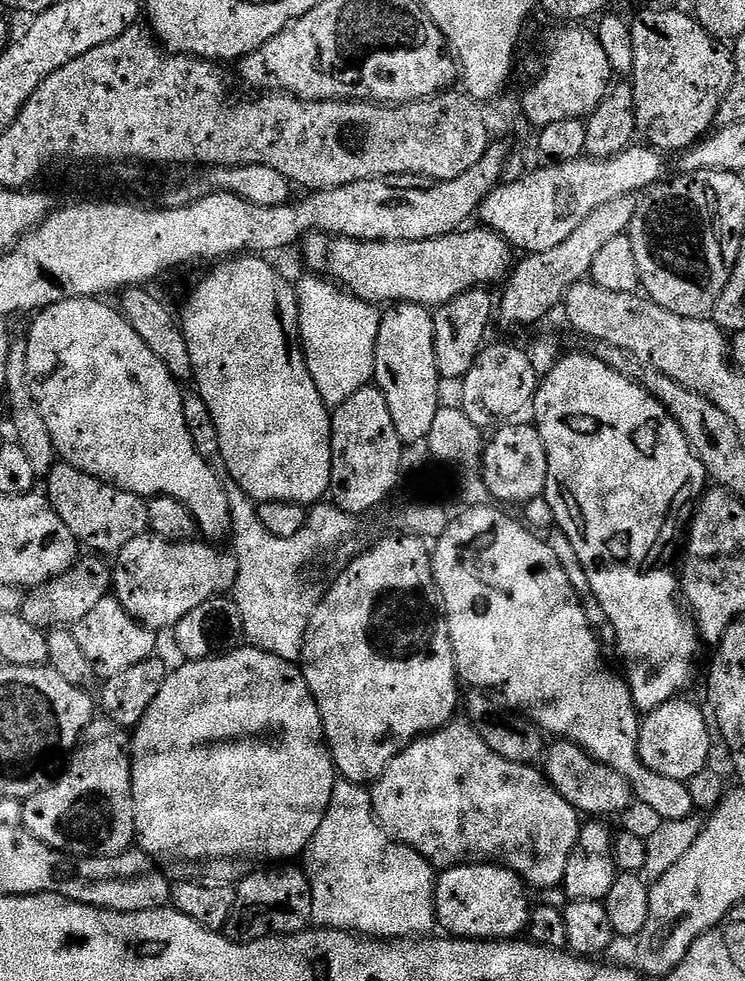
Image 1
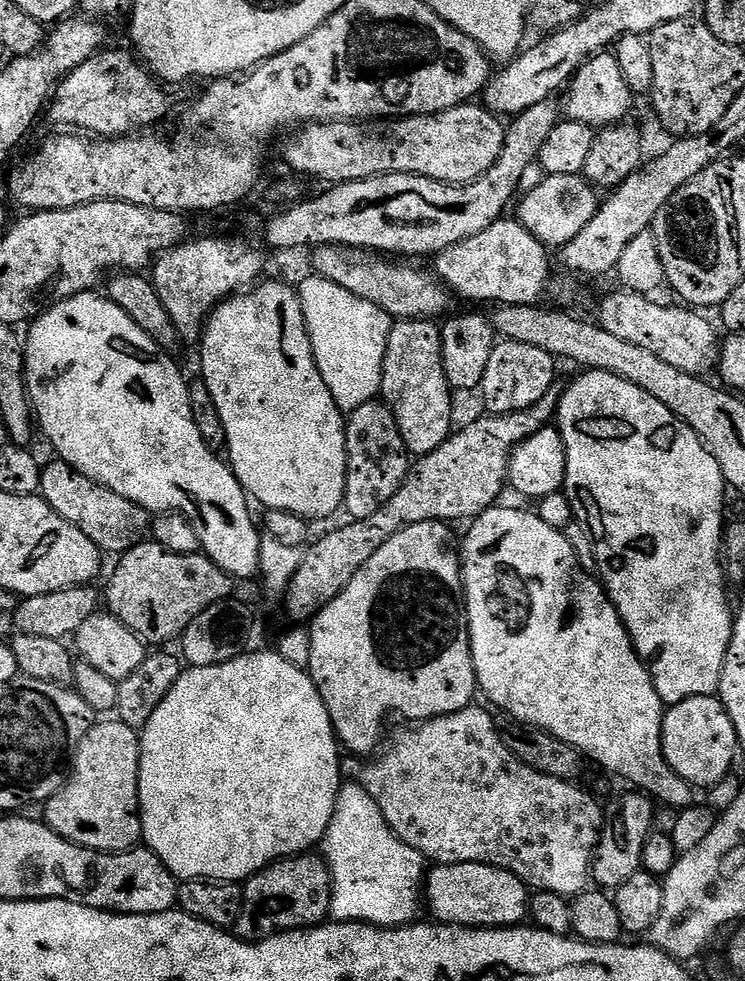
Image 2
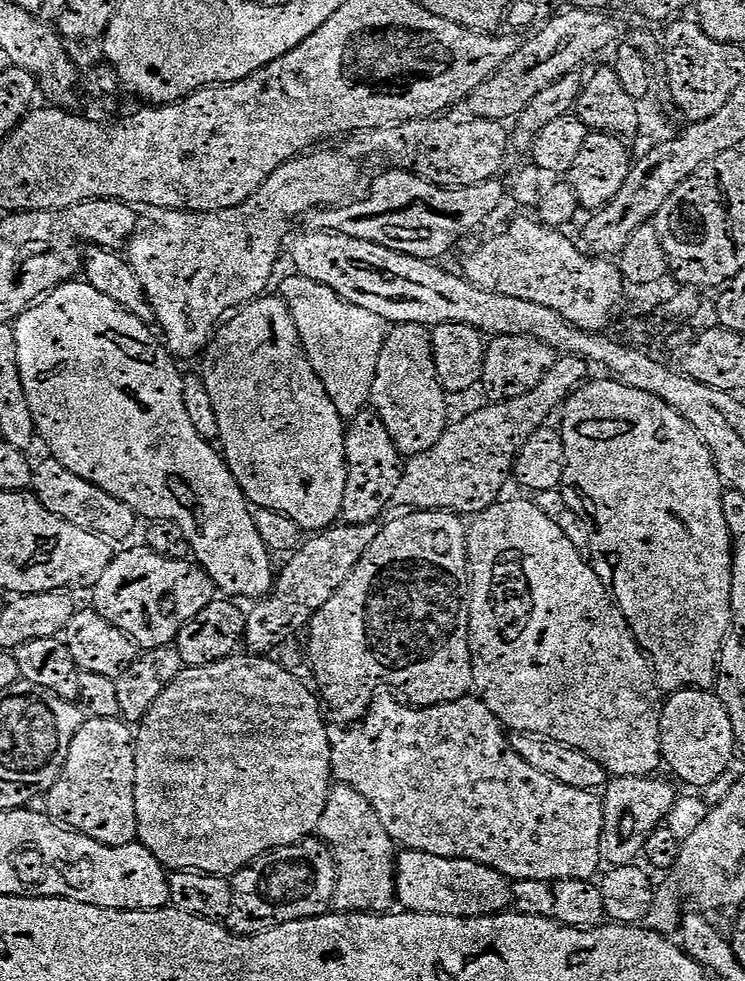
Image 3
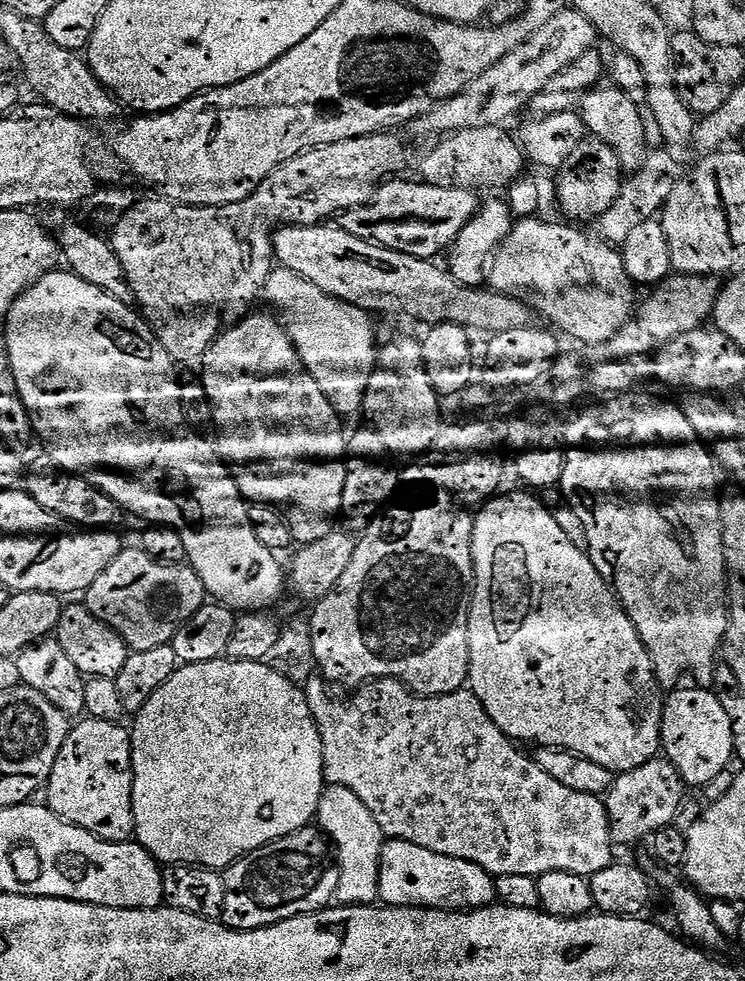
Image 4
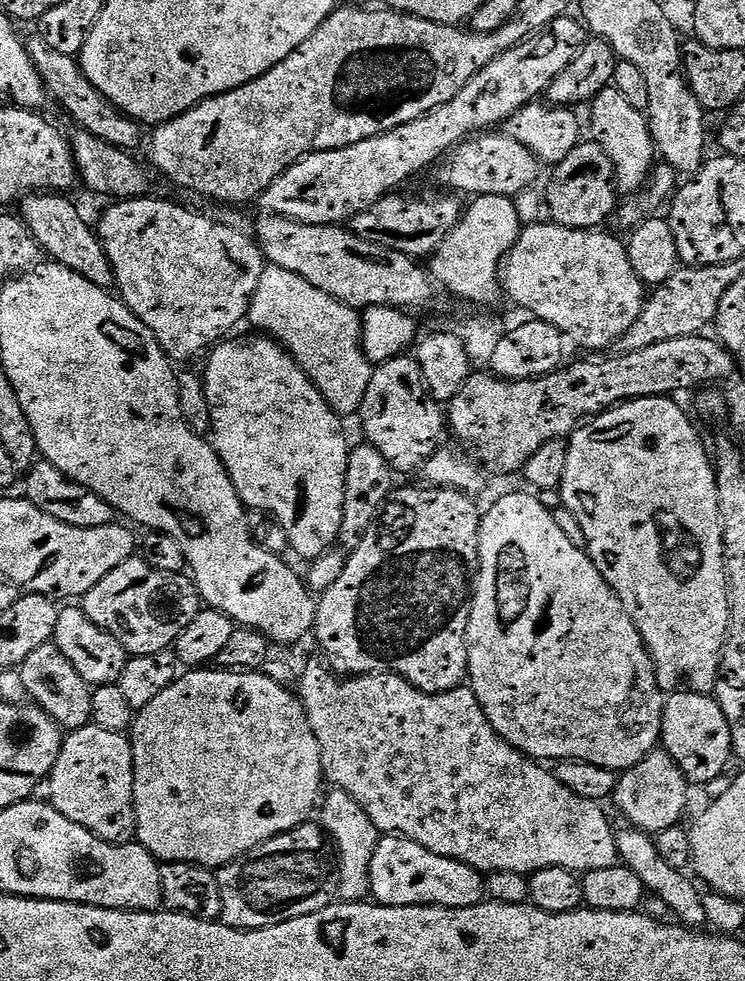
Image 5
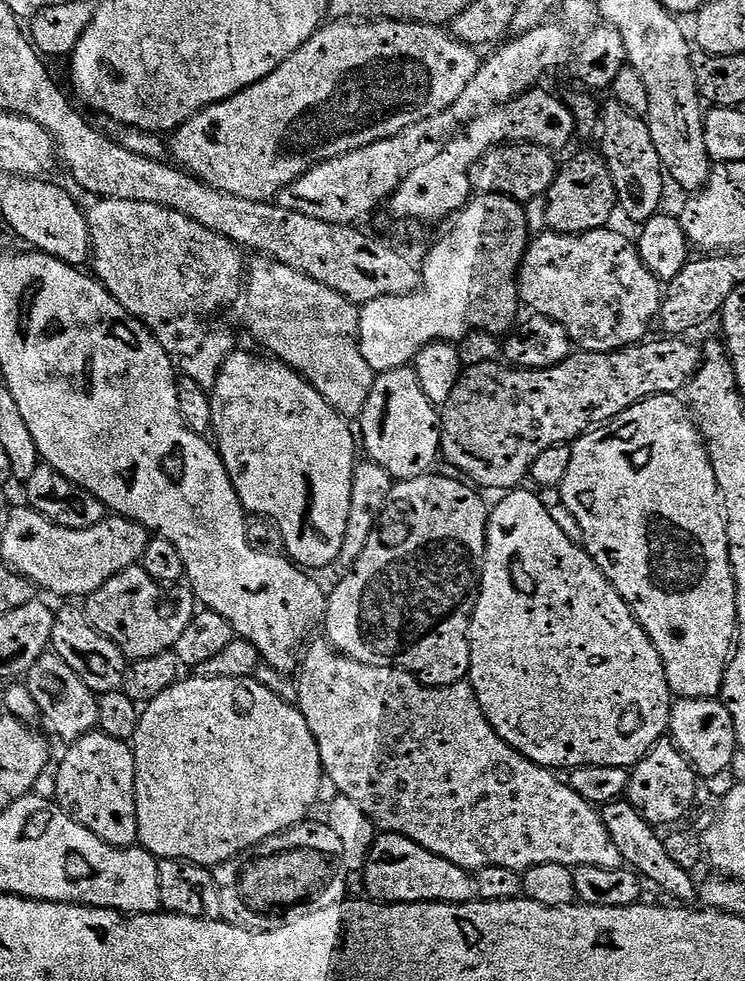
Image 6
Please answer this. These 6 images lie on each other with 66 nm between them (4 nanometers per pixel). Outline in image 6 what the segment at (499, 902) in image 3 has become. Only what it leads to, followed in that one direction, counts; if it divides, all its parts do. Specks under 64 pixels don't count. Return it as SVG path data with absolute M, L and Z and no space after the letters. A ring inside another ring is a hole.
M396 832L377 835L376 841L372 843L368 860L364 863L363 873L363 891L376 902L386 904L471 904L478 896L476 878L469 869L454 866L454 862L418 846L418 842L400 836Z

